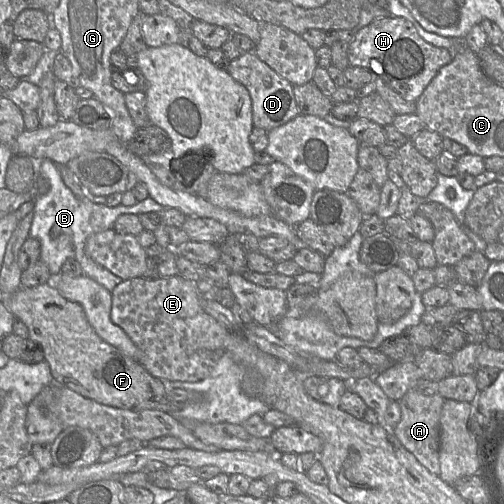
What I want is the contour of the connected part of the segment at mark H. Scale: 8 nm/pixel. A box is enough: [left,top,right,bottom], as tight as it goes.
[348,17,452,102]

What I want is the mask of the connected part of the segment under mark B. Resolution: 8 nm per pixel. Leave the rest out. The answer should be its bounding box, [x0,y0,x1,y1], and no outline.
[29,158,164,291]

